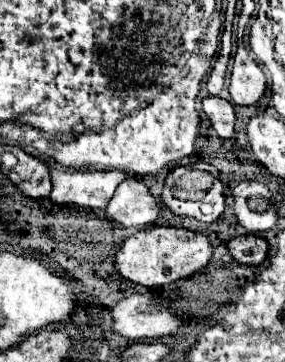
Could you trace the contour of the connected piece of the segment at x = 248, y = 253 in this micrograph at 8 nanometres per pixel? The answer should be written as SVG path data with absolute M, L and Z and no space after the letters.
M239 235L227 241L231 257L241 265L259 265L267 255L267 241L259 235Z

